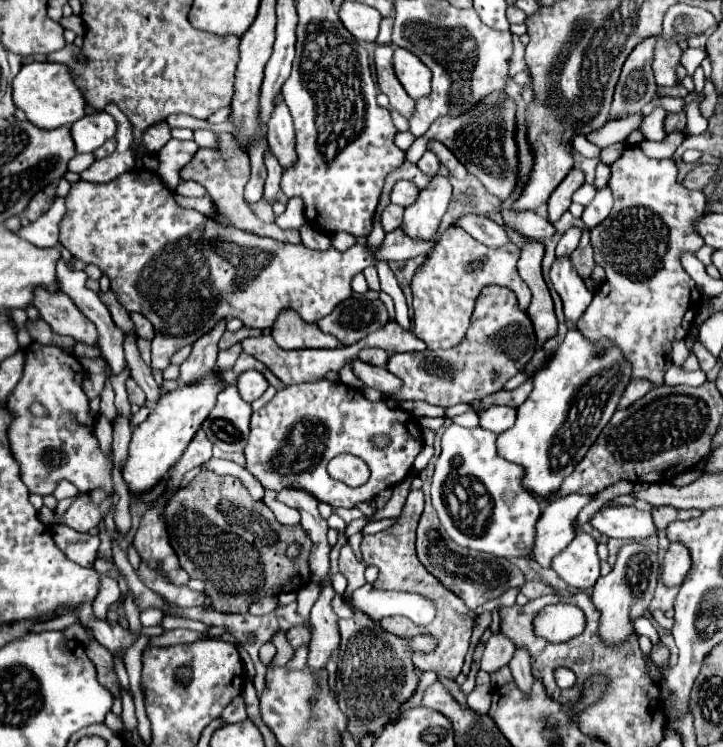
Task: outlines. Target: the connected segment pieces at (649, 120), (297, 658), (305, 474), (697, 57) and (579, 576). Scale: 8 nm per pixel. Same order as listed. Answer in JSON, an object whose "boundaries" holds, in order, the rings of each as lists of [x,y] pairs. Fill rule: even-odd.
{"boundaries":[[[[654,109],[640,125],[640,131],[644,133],[646,139],[650,141],[664,141],[666,133],[664,133],[664,117],[666,111],[664,109]]],[[[298,649],[298,651],[292,655],[292,659],[286,663],[288,669],[304,669],[306,657],[308,657],[308,649]]],[[[322,379],[316,383],[284,387],[274,395],[268,405],[252,413],[250,437],[244,455],[246,469],[264,487],[274,491],[280,491],[282,487],[306,489],[318,501],[326,501],[332,507],[350,509],[356,503],[370,501],[380,491],[404,481],[410,475],[412,463],[420,449],[422,431],[416,417],[402,409],[388,409],[384,401],[370,403],[360,389],[344,387],[342,383],[330,383]],[[294,431],[300,431],[302,437],[294,439],[296,443],[292,445],[290,437]],[[378,433],[386,433],[392,437],[390,445],[382,451],[376,451],[370,443],[370,437]],[[340,453],[356,455],[368,465],[368,483],[352,489],[326,473],[326,463]]],[[[688,47],[688,49],[682,53],[680,63],[682,63],[684,69],[690,73],[690,67],[698,67],[698,65],[702,63],[704,55],[706,55],[706,53],[702,53],[702,49],[692,49],[692,47]]],[[[578,533],[574,541],[554,561],[552,569],[572,587],[588,591],[600,577],[600,561],[596,553],[596,539],[586,533]]]]}

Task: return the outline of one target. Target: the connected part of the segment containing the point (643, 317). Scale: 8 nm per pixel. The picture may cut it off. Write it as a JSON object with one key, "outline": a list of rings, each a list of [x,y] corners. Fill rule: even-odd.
{"outline":[[[640,147],[624,151],[622,157],[610,167],[612,177],[608,185],[614,195],[614,207],[608,219],[590,231],[594,259],[606,271],[606,281],[600,289],[602,295],[594,293],[594,301],[578,321],[578,331],[584,333],[584,337],[588,337],[592,343],[602,339],[612,341],[630,363],[632,379],[646,379],[660,387],[664,383],[664,373],[672,365],[668,349],[672,349],[672,341],[680,341],[688,335],[692,319],[702,303],[702,295],[698,291],[694,293],[696,285],[680,263],[680,253],[684,253],[684,249],[696,253],[704,245],[700,235],[692,229],[694,219],[706,209],[704,193],[688,191],[682,183],[676,181],[678,169],[672,159],[648,159]],[[688,311],[688,327],[682,327]]]}

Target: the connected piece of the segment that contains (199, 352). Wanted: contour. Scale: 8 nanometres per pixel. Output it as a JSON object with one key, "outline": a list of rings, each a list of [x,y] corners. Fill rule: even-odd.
{"outline":[[[226,319],[212,327],[212,333],[206,333],[192,345],[192,353],[180,365],[180,383],[198,381],[204,373],[208,373],[216,365],[218,357],[218,341],[226,329]]]}

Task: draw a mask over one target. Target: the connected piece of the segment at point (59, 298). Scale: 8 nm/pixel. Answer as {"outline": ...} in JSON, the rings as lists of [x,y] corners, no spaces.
{"outline":[[[36,289],[34,307],[40,311],[42,319],[52,327],[54,333],[72,337],[76,343],[86,343],[98,347],[98,331],[90,319],[86,319],[68,295],[62,291],[52,295],[46,289]]]}

